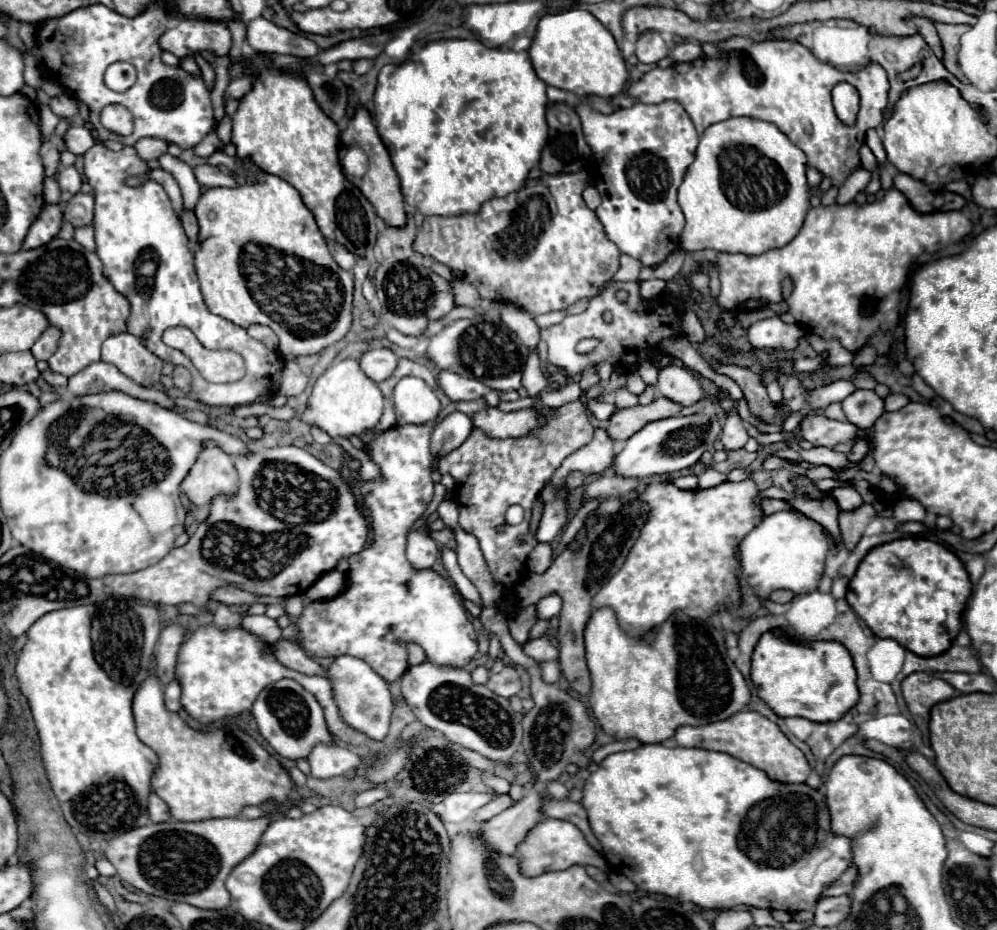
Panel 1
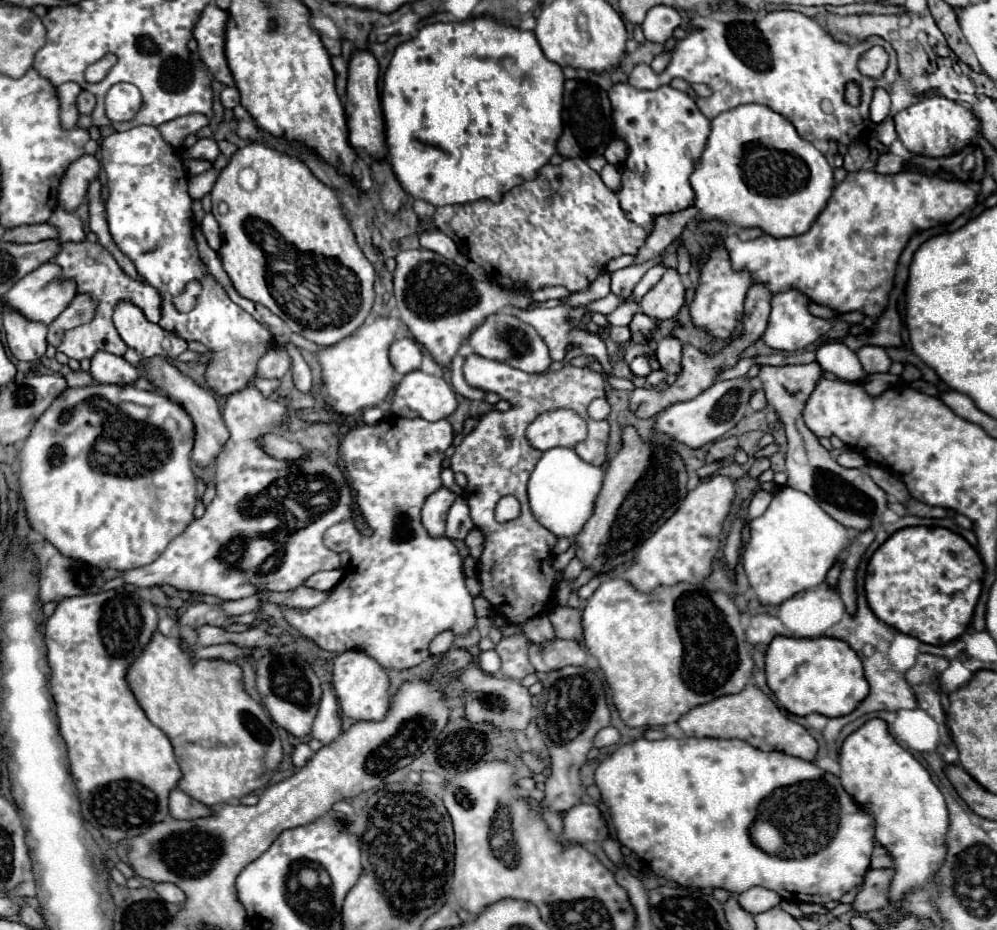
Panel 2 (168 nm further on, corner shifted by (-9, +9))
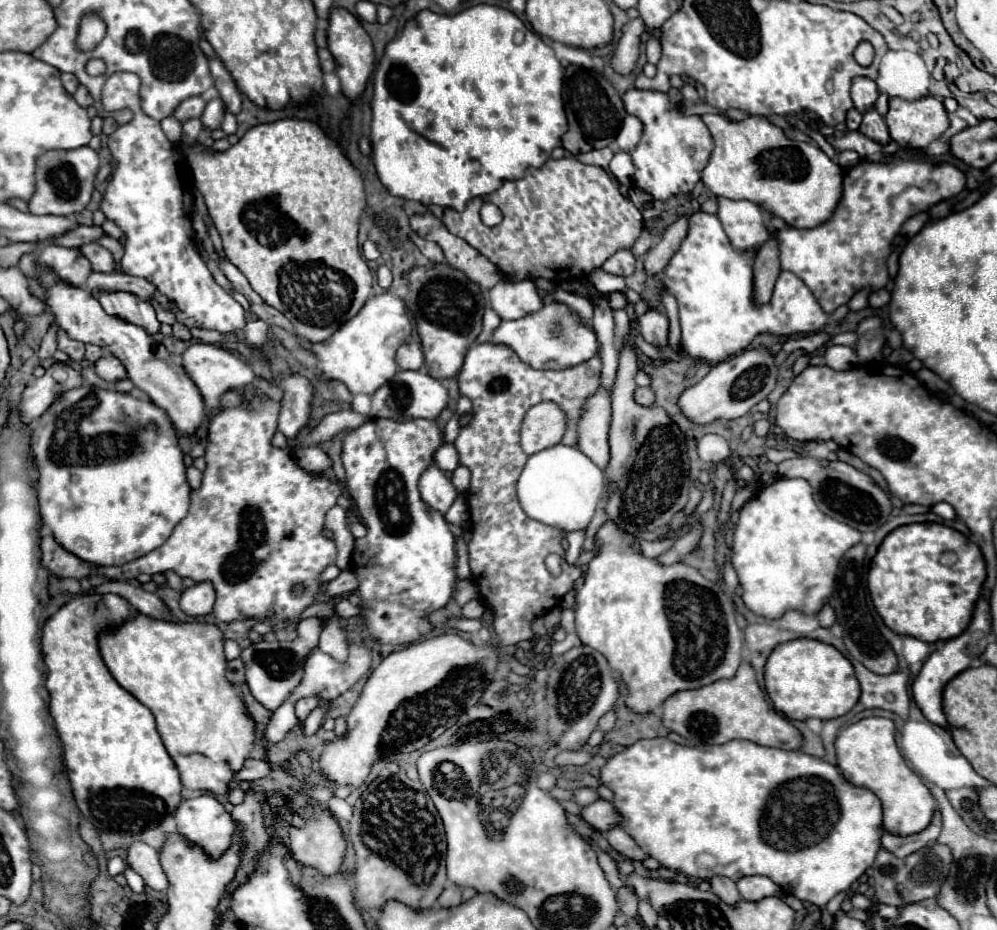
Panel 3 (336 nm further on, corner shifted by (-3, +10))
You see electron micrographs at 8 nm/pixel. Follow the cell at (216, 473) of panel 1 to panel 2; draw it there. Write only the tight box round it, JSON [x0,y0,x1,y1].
[141,357,229,467]

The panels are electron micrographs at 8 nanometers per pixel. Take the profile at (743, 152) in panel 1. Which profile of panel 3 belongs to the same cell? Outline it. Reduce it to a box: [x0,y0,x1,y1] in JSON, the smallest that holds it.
[701,114,843,228]

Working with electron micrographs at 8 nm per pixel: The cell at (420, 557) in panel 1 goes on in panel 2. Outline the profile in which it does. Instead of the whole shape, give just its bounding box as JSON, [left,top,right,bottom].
[421,485,457,537]

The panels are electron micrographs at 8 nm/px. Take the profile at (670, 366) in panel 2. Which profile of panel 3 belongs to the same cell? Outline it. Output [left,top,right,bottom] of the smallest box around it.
[639,310,669,350]

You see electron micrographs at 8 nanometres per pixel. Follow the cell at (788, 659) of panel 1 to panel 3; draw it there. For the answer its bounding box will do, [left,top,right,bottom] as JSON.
[765,638,861,720]

